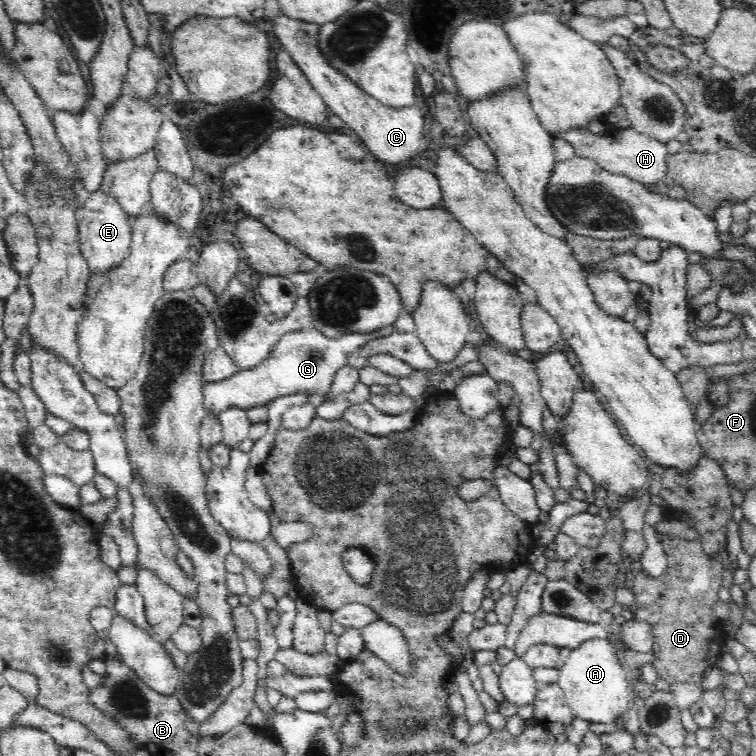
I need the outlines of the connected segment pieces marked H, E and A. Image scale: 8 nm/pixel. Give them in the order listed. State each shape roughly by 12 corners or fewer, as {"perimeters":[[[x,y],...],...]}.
{"perimeters":[[[632,126],[559,137],[608,172],[654,186],[667,175],[666,143]],[[86,194],[79,241],[91,273],[130,255],[133,218],[118,198]],[[607,638],[572,649],[557,684],[576,717],[615,722],[636,693]]]}

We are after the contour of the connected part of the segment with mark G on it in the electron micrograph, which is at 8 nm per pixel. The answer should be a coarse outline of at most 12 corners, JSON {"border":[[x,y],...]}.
{"border":[[396,326],[334,338],[288,332],[260,364],[204,383],[219,415],[289,394],[326,394],[372,338]]}

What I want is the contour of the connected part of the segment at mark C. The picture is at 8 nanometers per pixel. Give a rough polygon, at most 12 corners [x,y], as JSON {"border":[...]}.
{"border":[[283,14],[275,37],[376,158],[402,166],[418,106],[384,107],[322,58],[319,24]]}

